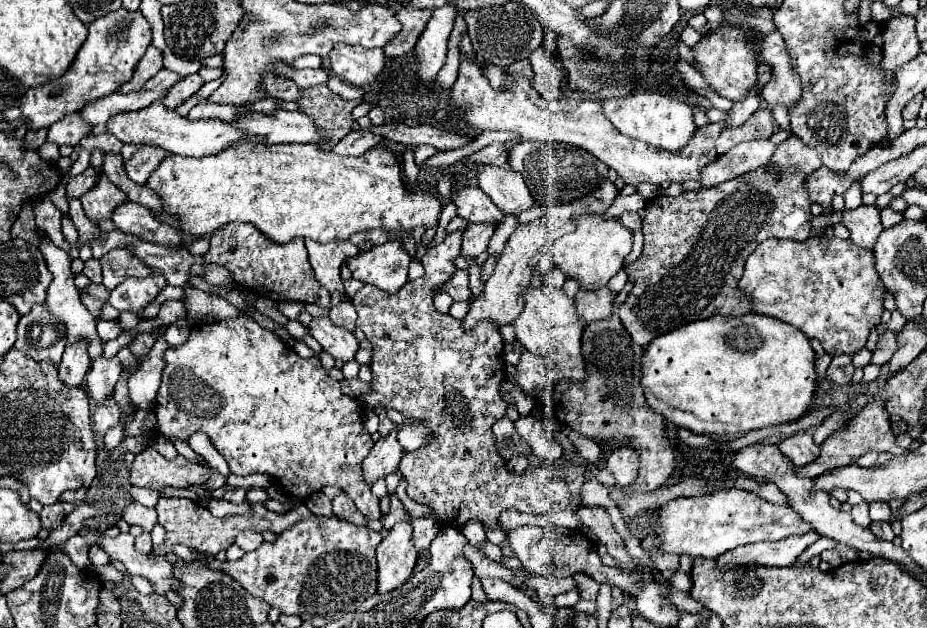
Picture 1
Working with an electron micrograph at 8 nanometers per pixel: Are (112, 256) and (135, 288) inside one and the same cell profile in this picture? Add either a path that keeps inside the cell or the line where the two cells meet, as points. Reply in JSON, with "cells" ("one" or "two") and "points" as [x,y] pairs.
{"cells":"two","points":[[110,292],[129,277],[145,278],[148,274],[151,274],[151,268]]}

